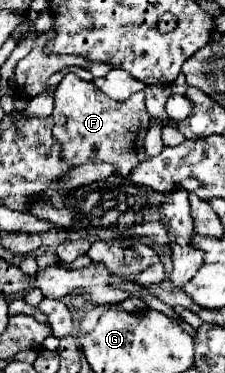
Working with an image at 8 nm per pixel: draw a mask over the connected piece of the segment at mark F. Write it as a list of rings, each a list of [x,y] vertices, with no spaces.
[[[67,73],[61,83],[57,85],[55,93],[53,93],[53,101],[55,101],[55,109],[53,109],[53,139],[57,139],[57,143],[61,145],[61,159],[65,159],[65,163],[71,163],[71,167],[89,163],[89,161],[105,161],[111,163],[115,167],[115,177],[129,181],[129,175],[133,171],[133,167],[137,167],[139,163],[147,161],[147,153],[143,147],[143,139],[147,135],[149,129],[149,115],[145,111],[145,93],[133,93],[129,99],[125,101],[113,101],[109,97],[105,97],[91,81],[83,81],[73,73]]]

